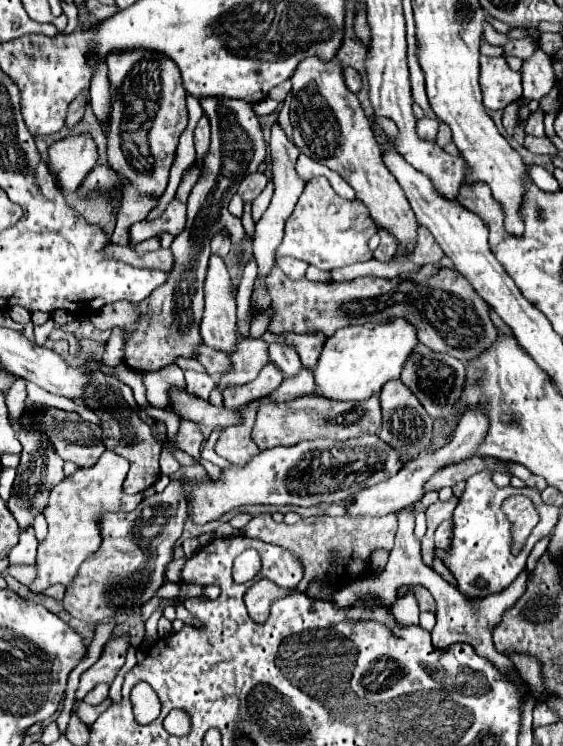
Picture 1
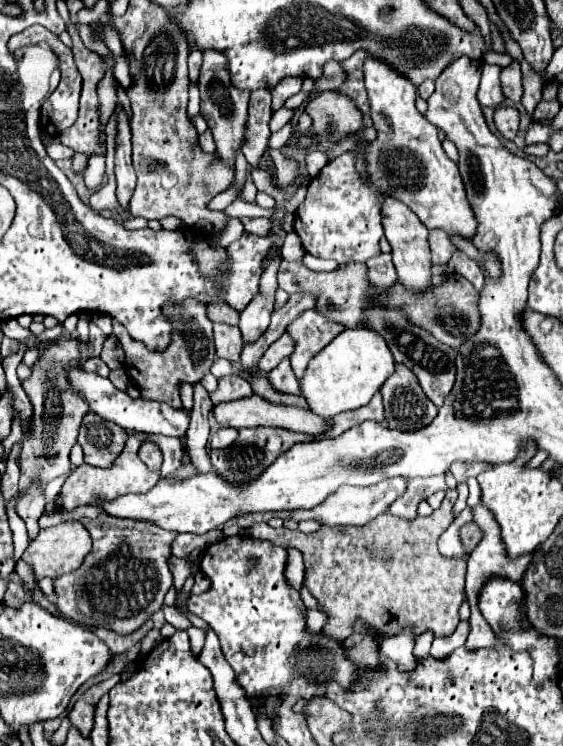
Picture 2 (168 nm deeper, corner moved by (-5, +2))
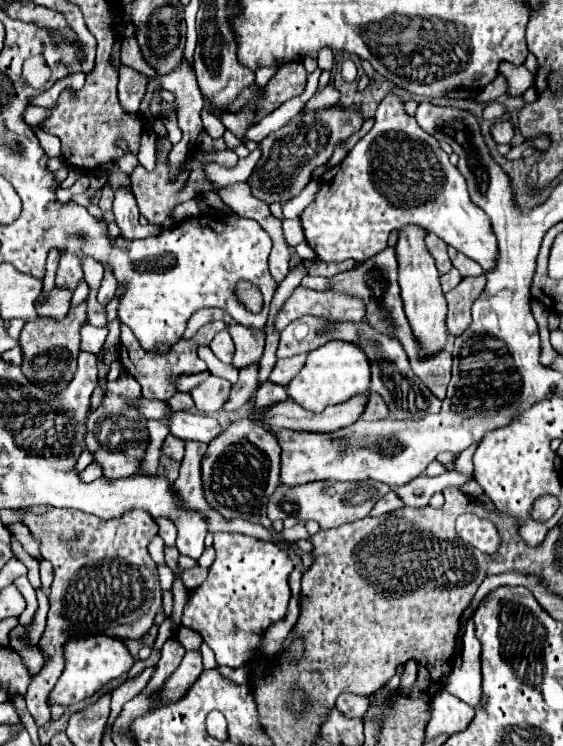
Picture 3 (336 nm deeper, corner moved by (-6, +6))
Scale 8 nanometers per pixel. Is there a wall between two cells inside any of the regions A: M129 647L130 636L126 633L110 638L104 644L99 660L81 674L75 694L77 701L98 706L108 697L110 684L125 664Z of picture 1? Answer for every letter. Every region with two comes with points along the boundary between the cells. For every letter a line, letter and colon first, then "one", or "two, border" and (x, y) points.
A: two, border (109, 685), (103, 681), (97, 683), (83, 697), (83, 700)

